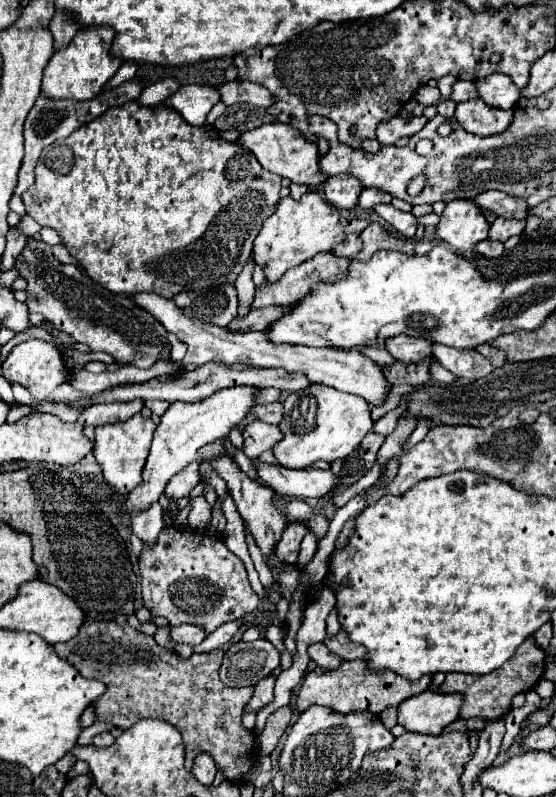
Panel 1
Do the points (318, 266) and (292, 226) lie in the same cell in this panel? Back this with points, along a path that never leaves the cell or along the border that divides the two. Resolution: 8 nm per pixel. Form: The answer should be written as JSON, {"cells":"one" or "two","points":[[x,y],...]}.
{"cells":"two","points":[[266,282],[277,282],[289,269],[302,265],[303,263],[305,263],[305,261],[308,261],[309,259],[316,257],[319,253],[332,252]]}

